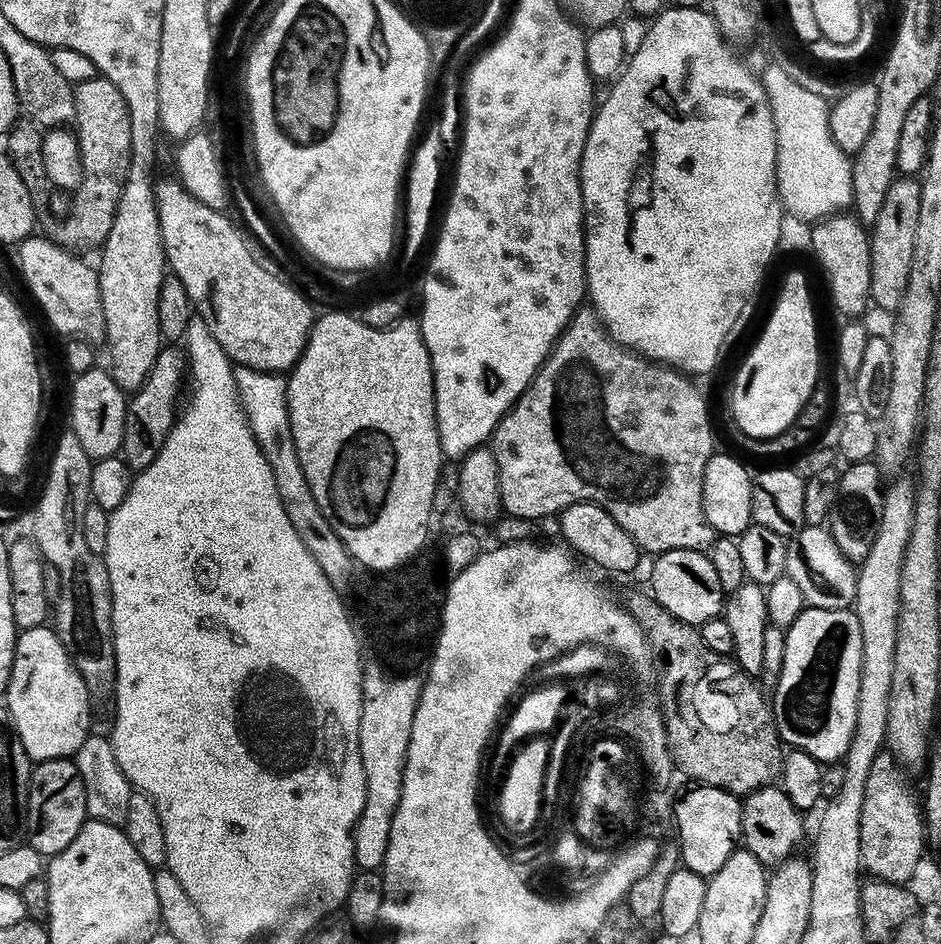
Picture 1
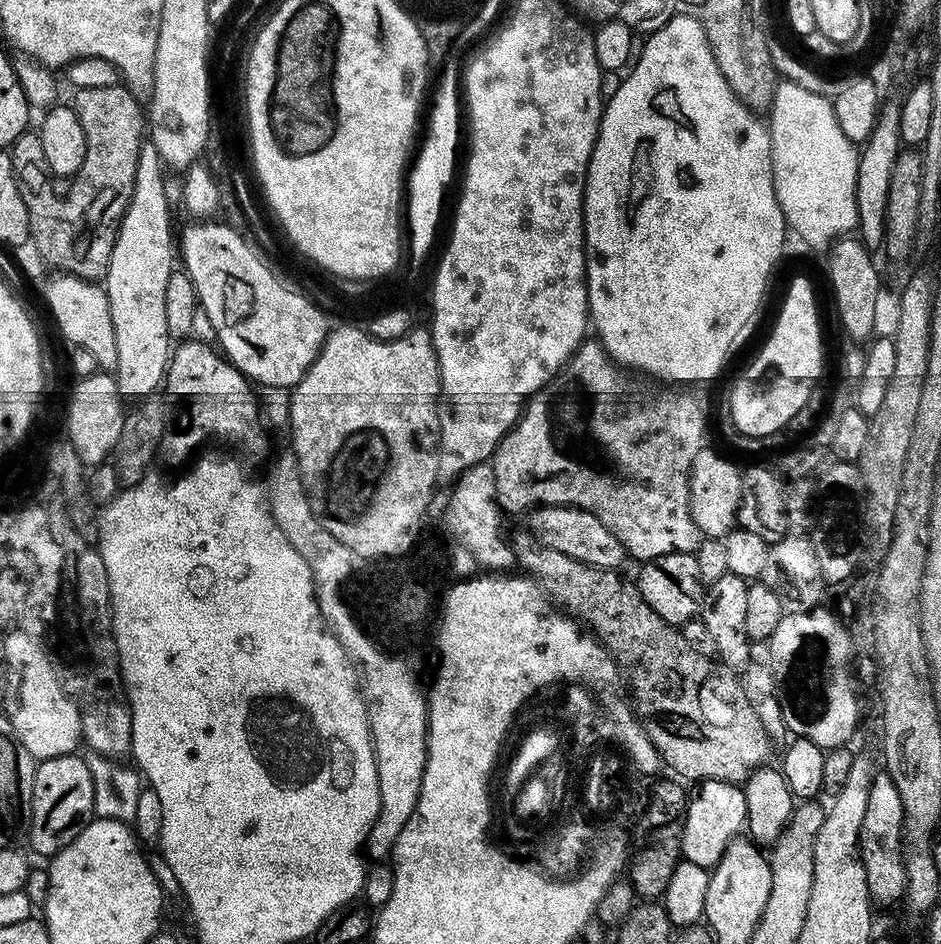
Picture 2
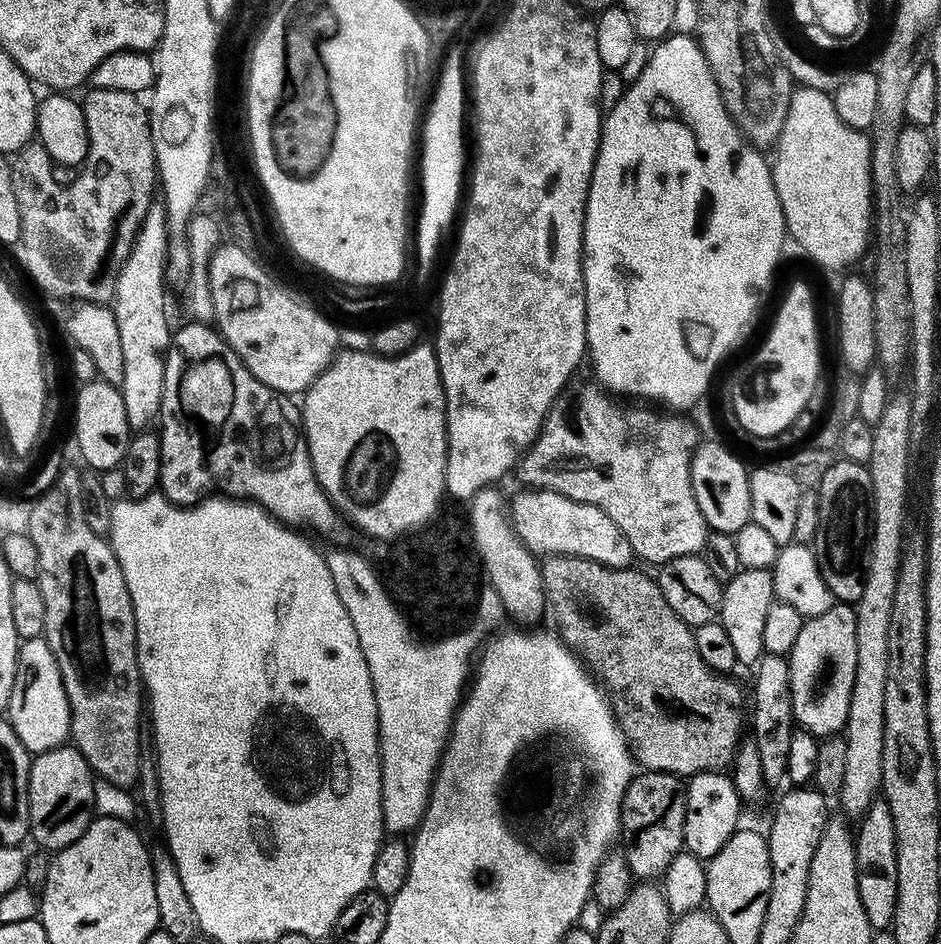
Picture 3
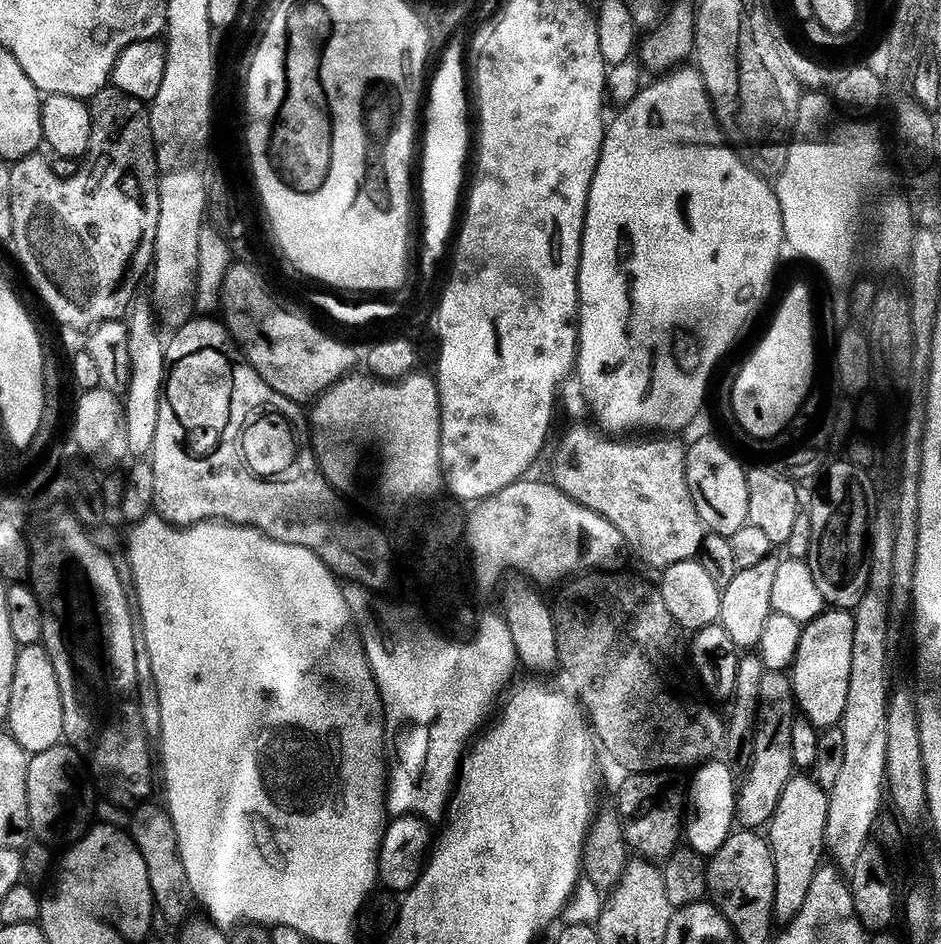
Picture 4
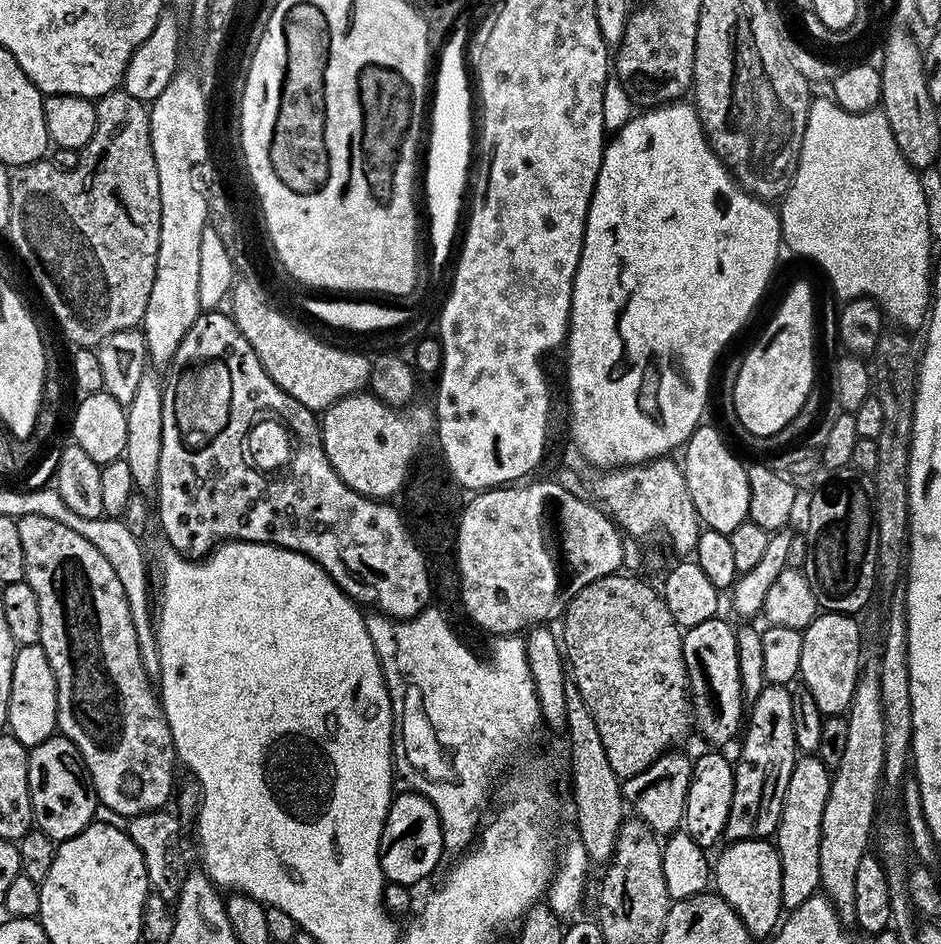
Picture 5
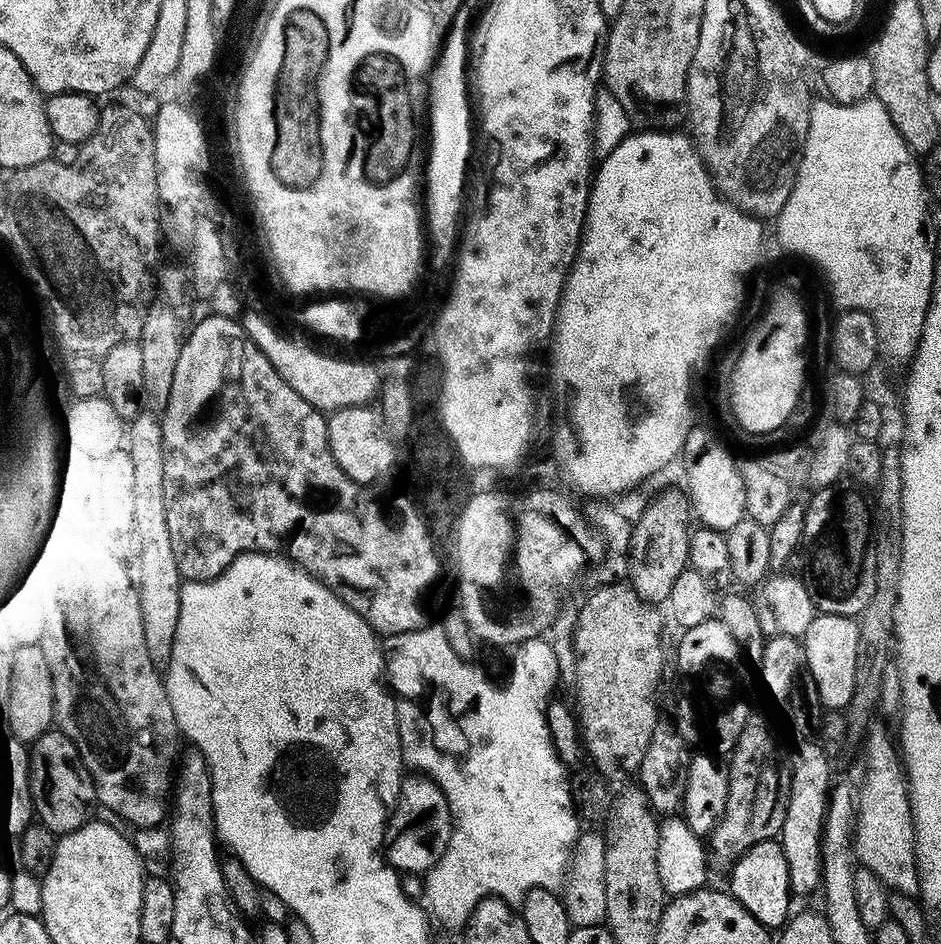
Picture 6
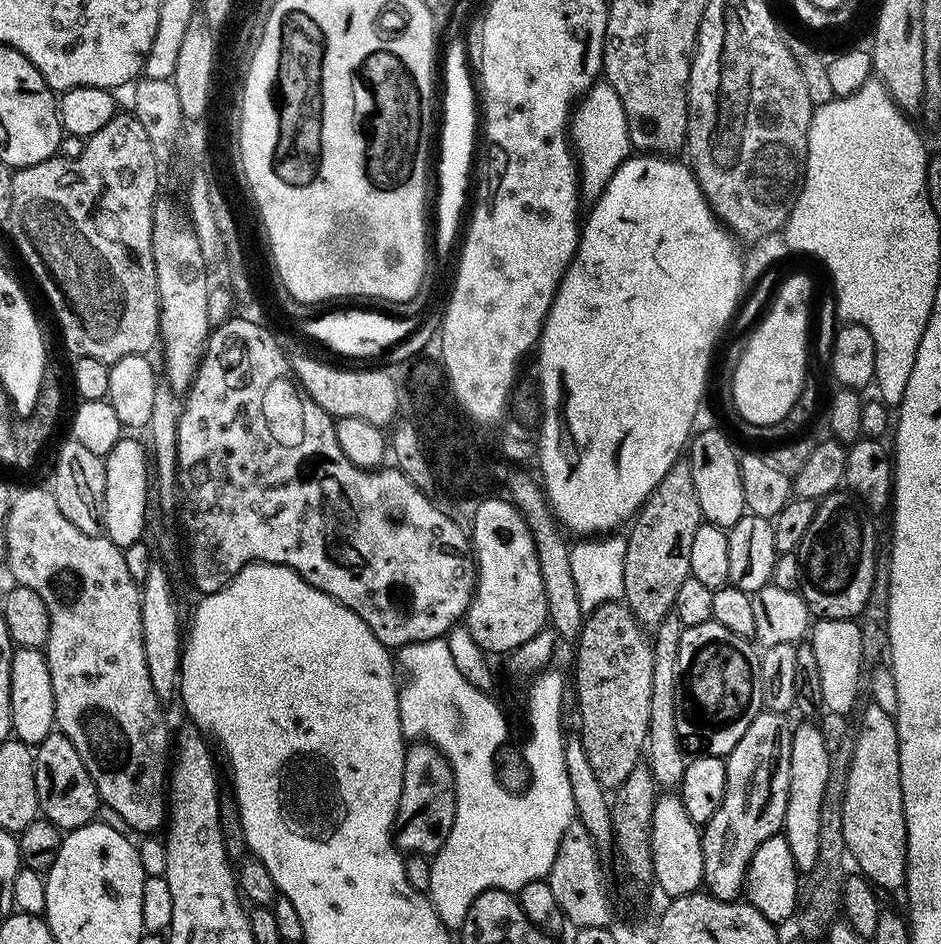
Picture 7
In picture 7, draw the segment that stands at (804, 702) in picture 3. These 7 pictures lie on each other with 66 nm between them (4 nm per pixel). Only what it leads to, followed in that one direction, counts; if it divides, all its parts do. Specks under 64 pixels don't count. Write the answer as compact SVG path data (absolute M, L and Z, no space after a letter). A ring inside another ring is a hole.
M817 619L810 628L810 645L818 662L822 686L822 704L827 711L847 717L856 704L856 695L862 690L860 668L865 667L862 656L862 634L856 620Z

